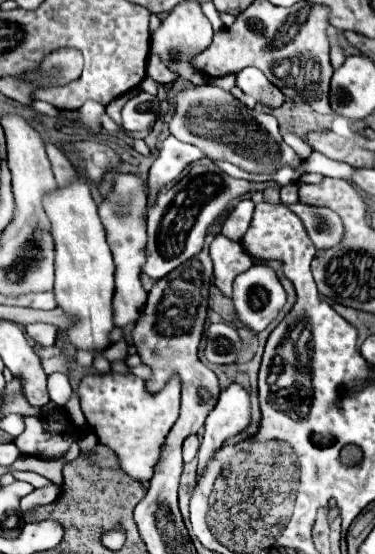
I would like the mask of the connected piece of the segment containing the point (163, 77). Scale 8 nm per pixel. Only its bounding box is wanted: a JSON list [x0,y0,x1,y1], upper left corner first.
[147,56,177,84]

